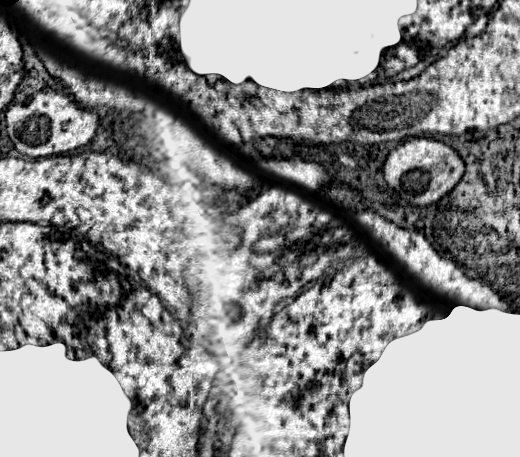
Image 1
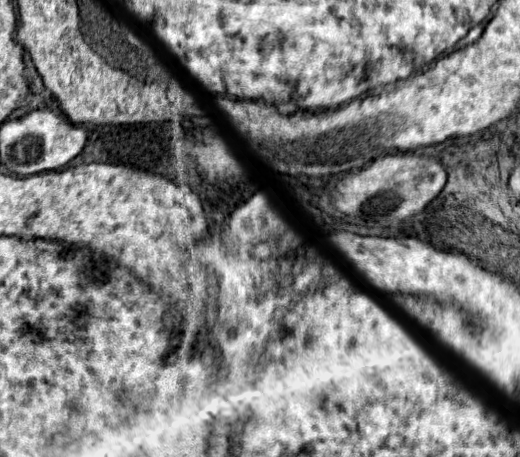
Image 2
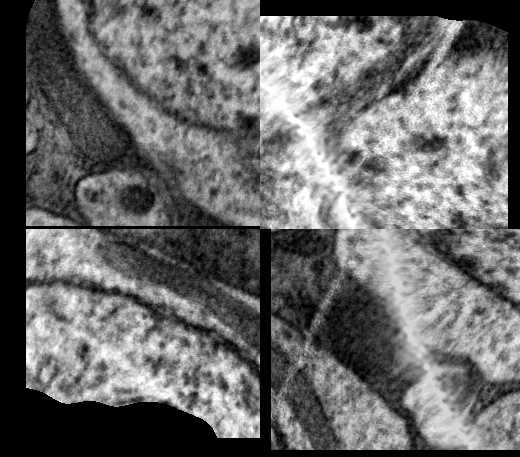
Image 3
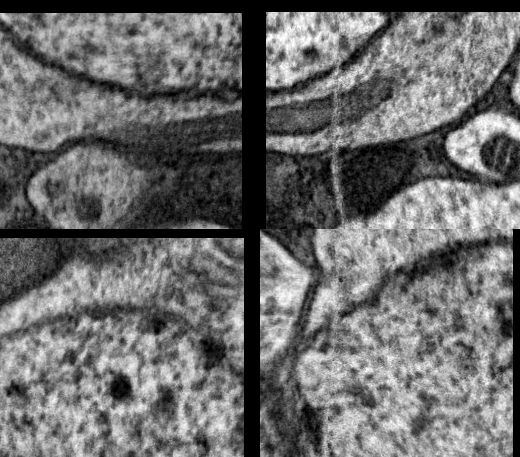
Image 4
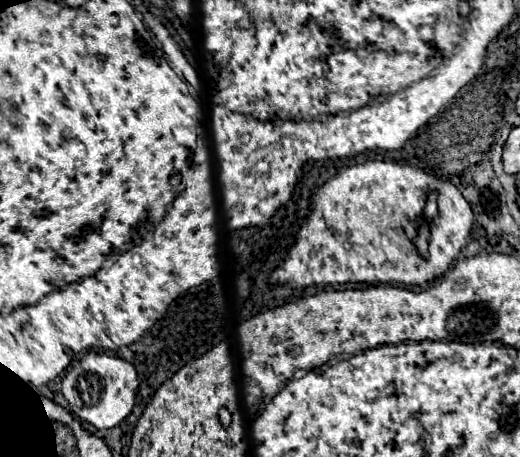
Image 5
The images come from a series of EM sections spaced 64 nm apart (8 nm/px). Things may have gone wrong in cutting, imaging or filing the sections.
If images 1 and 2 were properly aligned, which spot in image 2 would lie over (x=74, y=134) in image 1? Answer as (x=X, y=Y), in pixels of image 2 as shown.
(x=65, y=149)

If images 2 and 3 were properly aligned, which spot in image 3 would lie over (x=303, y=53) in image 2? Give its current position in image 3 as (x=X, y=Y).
(x=144, y=349)

